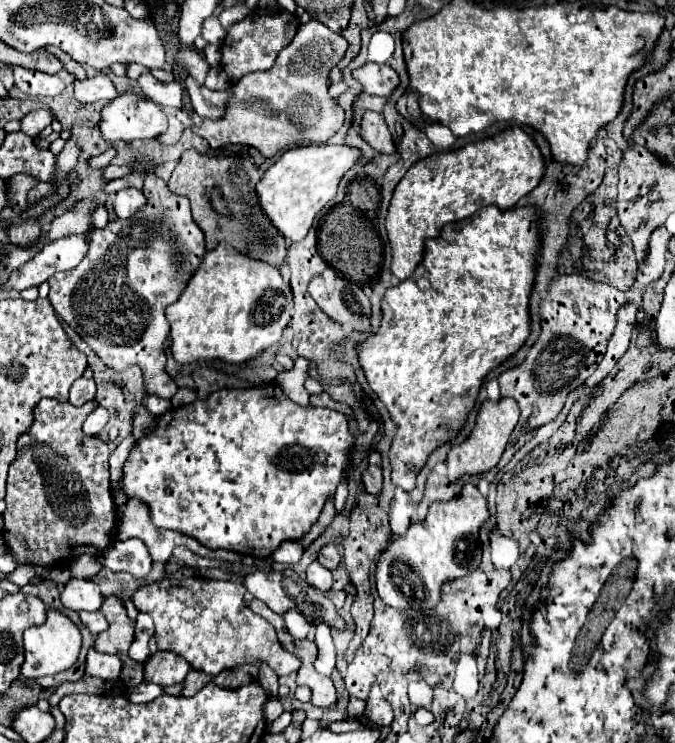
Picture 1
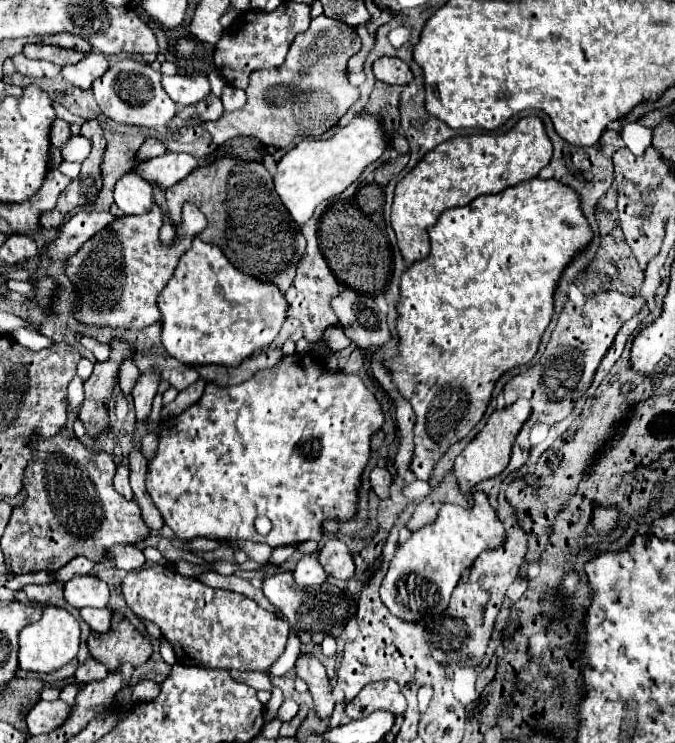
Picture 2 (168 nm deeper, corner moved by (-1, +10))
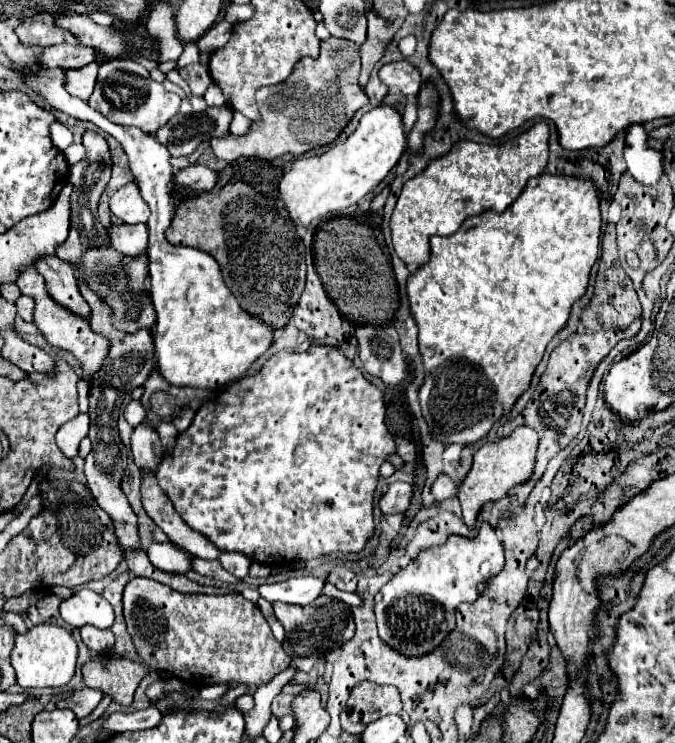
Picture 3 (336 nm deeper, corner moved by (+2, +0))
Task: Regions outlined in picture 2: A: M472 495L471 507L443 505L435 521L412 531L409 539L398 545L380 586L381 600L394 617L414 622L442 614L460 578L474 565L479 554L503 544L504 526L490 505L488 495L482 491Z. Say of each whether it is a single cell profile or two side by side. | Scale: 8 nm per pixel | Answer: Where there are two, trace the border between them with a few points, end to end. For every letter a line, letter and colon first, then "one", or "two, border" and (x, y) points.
A: one

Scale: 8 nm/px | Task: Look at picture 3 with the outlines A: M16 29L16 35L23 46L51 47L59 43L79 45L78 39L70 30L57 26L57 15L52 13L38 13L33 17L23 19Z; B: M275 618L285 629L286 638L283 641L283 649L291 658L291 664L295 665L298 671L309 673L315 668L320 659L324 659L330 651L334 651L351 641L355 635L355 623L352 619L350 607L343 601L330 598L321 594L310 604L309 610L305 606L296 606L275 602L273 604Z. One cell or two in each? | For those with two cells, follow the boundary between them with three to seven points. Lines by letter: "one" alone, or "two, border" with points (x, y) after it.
A: one
B: one

